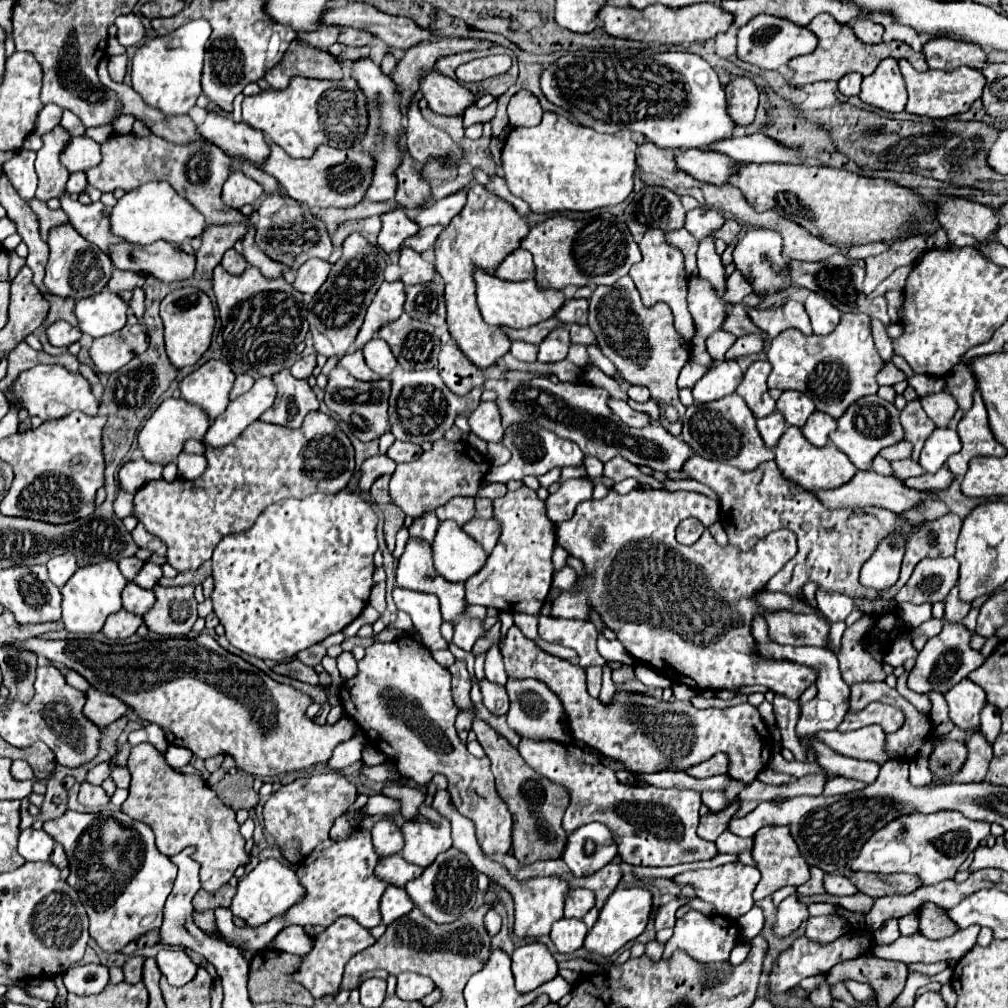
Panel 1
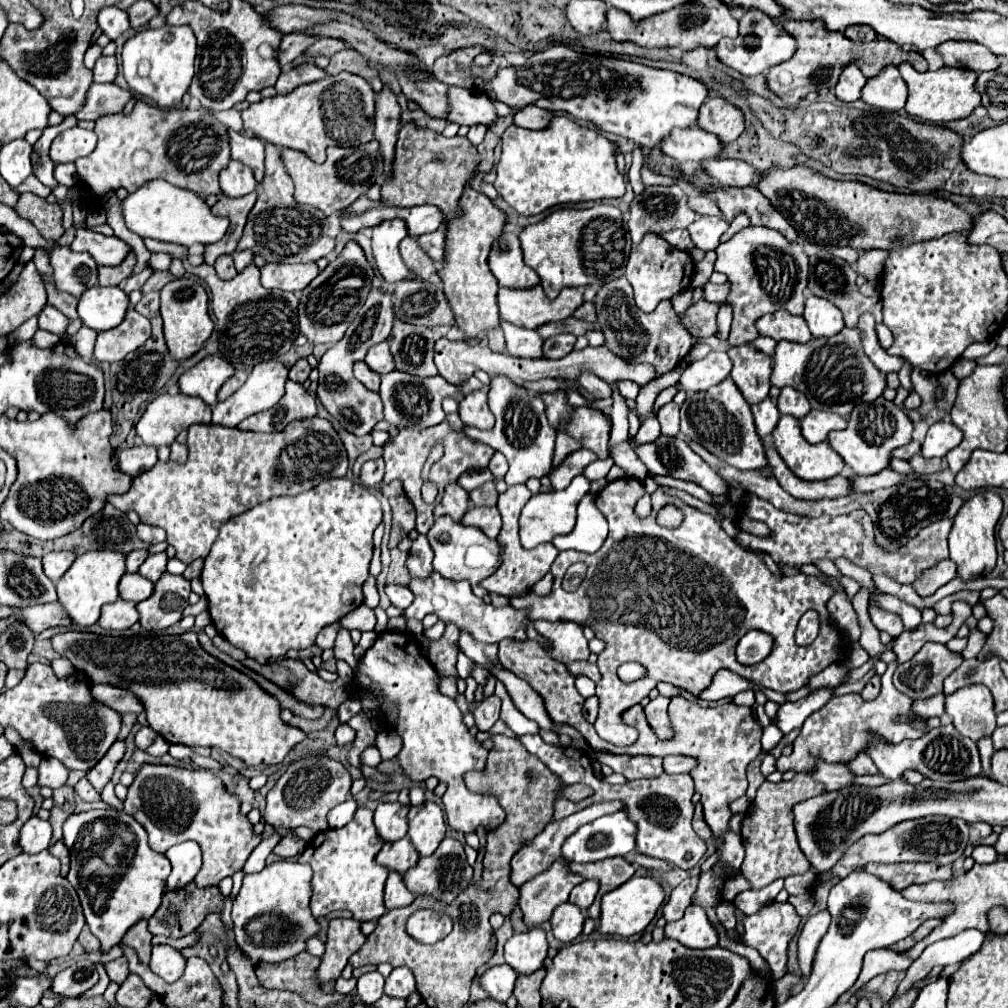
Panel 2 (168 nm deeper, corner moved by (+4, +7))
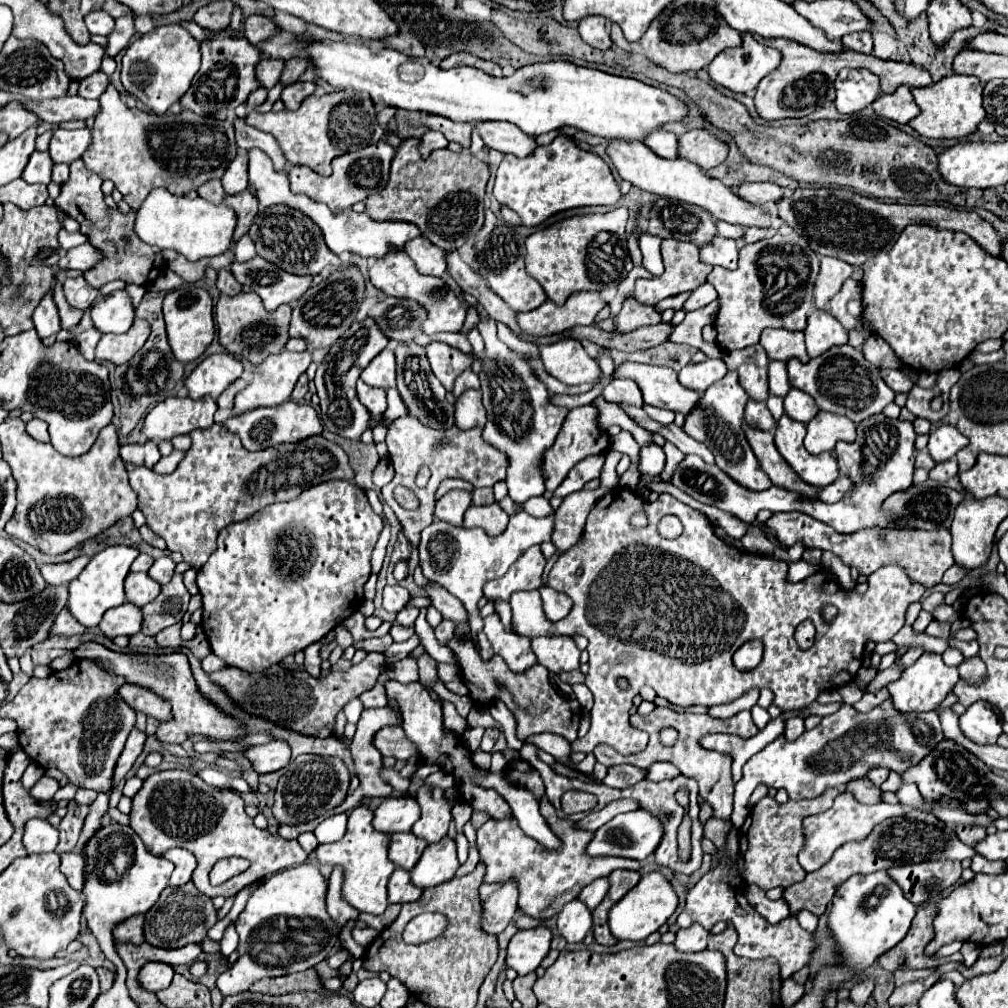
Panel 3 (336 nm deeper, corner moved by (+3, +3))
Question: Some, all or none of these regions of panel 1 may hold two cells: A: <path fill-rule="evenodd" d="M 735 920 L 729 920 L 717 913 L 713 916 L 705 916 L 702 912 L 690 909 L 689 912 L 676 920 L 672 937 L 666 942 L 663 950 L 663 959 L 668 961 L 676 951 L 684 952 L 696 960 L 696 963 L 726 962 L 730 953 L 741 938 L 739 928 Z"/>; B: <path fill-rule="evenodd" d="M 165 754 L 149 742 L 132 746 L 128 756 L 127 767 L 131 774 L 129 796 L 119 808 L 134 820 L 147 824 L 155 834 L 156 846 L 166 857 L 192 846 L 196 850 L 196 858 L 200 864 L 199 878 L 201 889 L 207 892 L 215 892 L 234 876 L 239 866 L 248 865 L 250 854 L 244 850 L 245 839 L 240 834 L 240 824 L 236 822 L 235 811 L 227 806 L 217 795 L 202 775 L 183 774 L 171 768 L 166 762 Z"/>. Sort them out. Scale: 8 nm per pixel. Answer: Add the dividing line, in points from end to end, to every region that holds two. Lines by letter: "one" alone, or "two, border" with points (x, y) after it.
A: one
B: one

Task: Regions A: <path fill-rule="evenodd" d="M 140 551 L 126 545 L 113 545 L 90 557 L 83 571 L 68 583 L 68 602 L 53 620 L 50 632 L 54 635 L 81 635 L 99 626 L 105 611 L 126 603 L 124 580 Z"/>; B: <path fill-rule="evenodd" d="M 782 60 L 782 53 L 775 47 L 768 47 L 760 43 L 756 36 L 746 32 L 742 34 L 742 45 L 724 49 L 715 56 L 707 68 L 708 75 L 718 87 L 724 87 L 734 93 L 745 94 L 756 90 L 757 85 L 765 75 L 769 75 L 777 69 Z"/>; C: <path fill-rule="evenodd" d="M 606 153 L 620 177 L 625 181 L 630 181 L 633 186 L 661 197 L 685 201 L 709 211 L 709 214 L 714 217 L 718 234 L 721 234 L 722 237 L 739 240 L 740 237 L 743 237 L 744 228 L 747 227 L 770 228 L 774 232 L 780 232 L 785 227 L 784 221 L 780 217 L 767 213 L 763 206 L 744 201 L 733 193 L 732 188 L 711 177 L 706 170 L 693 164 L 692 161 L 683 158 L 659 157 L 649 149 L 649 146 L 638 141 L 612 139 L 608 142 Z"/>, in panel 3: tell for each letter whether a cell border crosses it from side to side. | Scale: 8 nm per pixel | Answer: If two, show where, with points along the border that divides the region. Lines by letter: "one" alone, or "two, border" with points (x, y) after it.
A: two, border (67, 607), (68, 611), (86, 630)
B: one
C: two, border (715, 220), (722, 219), (741, 224), (744, 227)

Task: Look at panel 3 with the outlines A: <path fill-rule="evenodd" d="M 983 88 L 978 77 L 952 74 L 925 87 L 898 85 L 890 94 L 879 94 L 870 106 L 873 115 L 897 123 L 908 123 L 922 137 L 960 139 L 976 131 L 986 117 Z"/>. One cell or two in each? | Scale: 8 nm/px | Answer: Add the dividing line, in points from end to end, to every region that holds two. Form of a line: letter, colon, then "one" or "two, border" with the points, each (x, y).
A: two, border (910, 87), (909, 90), (919, 111), (909, 123)

